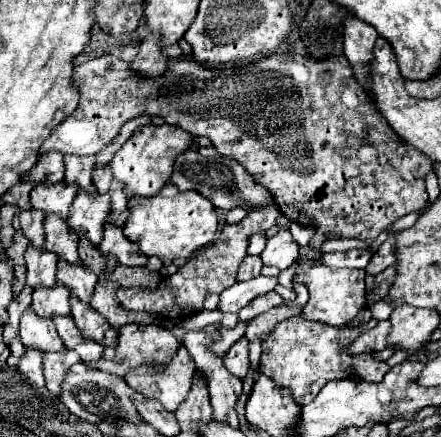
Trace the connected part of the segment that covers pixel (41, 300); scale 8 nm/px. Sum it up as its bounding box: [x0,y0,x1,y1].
[33,283,69,317]

